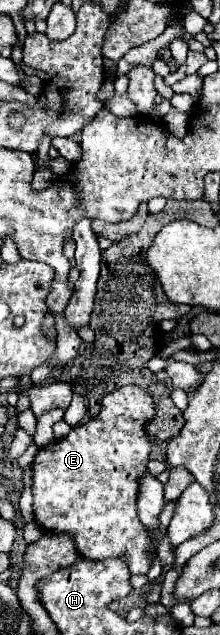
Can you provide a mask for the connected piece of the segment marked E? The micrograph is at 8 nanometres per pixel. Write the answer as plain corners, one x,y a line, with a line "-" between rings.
122,386
104,396
102,410
96,418
86,424
74,426
68,436
50,442
40,448
32,462
32,508
34,520
50,534
70,534
74,538
76,550
86,560
106,560
112,556
126,556
130,574
146,574
152,564
152,544
138,520
136,500
138,500
138,480
148,472
148,456
152,450
146,424
156,416
156,402
140,386

